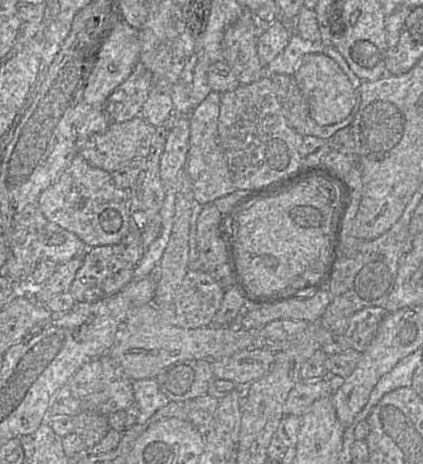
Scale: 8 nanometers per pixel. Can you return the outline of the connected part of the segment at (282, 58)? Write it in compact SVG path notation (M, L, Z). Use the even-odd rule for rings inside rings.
M292 32L285 49L264 67L263 77L270 77L271 79L271 76L276 74L294 75L303 56L310 53L320 53L333 59L348 77L354 91L358 91L362 80L354 74L346 60L334 46L323 45L321 41L304 40L296 32Z

